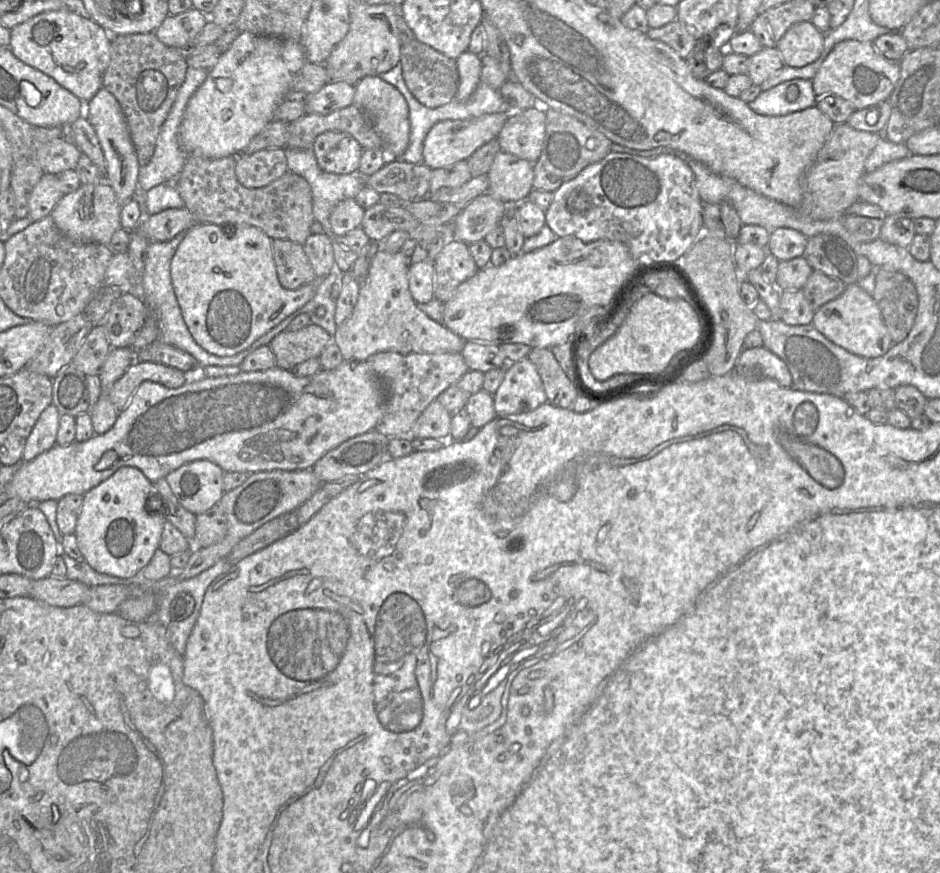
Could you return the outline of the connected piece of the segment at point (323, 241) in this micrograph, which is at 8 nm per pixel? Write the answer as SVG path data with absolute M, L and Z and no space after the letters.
M311 234L302 246L317 279L324 278L335 270L334 253L331 238L328 235Z

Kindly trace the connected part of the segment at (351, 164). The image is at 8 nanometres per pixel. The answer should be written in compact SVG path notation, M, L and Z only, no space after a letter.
M326 131L319 134L312 150L321 170L329 173L358 173L364 148L350 134Z

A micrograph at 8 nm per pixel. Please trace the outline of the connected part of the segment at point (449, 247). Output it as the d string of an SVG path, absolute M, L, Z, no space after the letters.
M449 239L433 261L434 298L447 302L458 286L472 277L478 270L469 244Z

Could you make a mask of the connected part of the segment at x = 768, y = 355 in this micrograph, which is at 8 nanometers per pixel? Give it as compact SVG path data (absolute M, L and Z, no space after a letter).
M765 347L742 350L734 372L749 381L772 379L784 388L792 387L786 364Z

